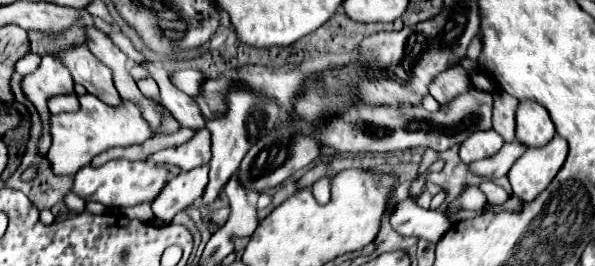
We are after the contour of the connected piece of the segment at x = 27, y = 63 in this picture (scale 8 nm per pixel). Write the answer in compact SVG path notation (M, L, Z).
M30 53L30 55L26 55L26 57L22 57L18 63L16 63L16 71L20 73L20 75L28 75L28 73L34 73L34 69L38 69L40 67L40 55L34 55L34 53Z

